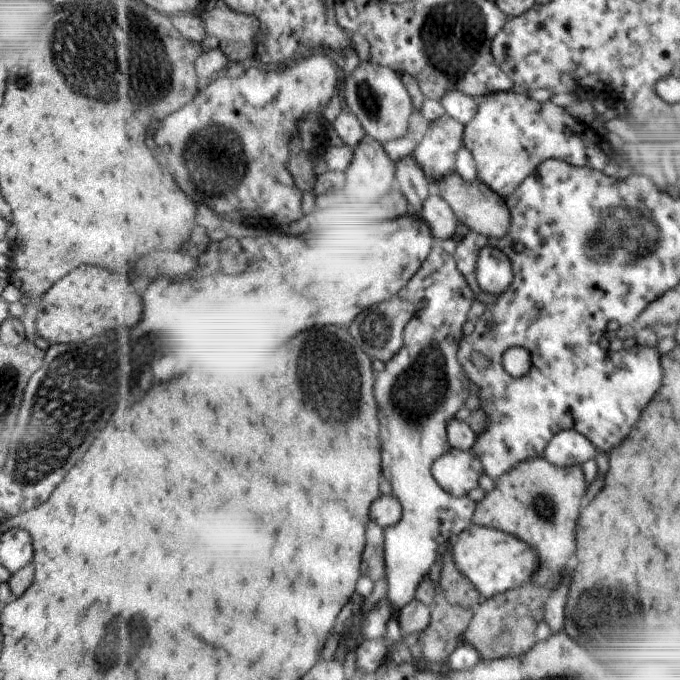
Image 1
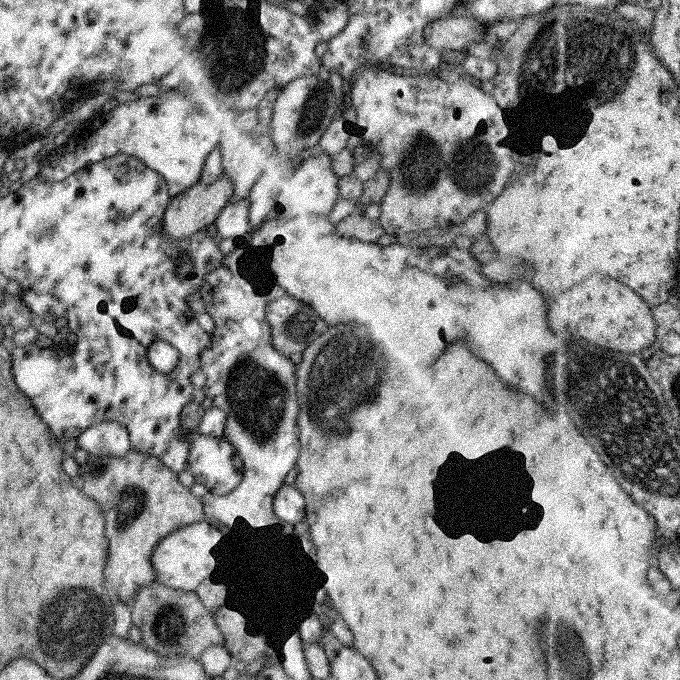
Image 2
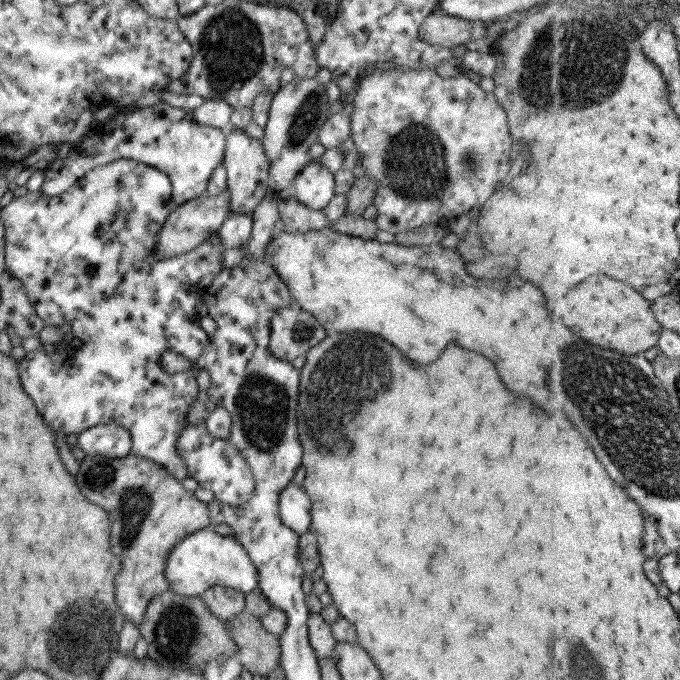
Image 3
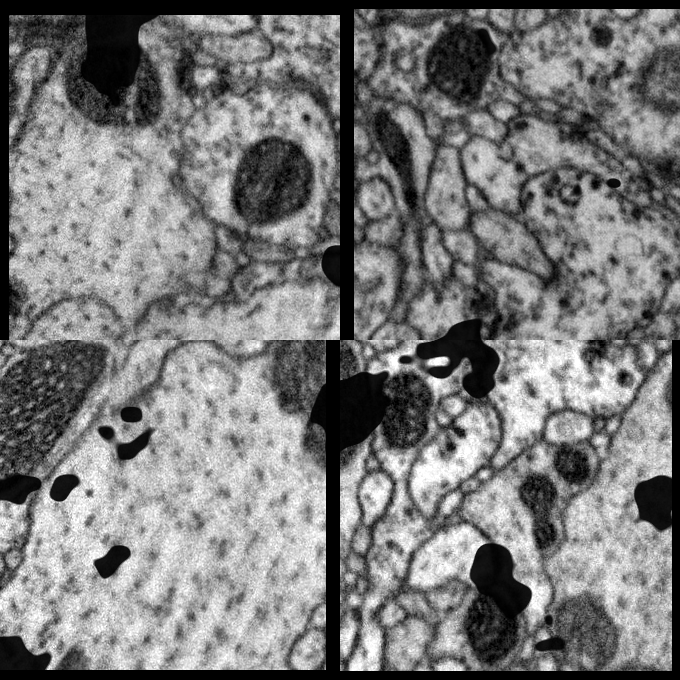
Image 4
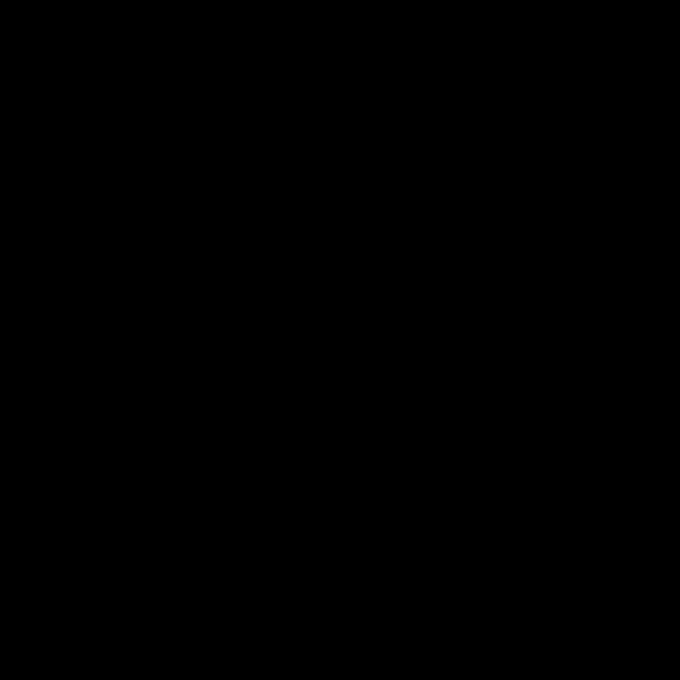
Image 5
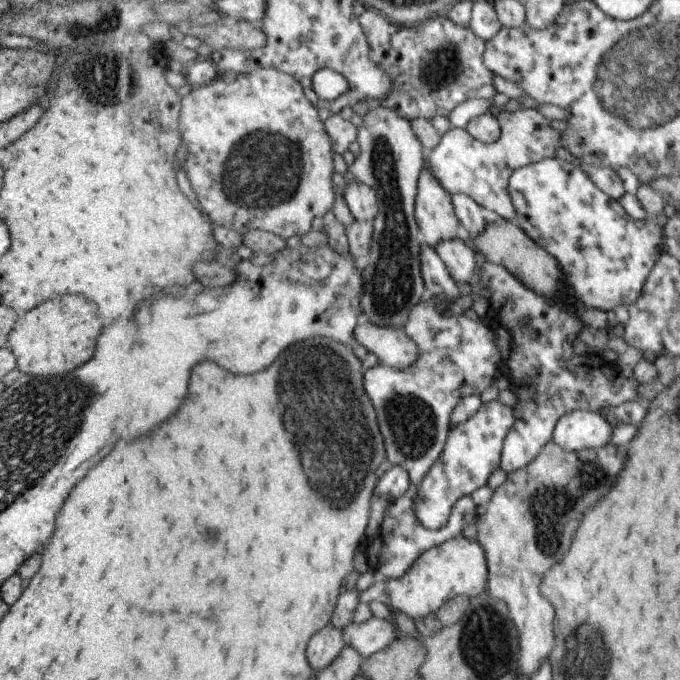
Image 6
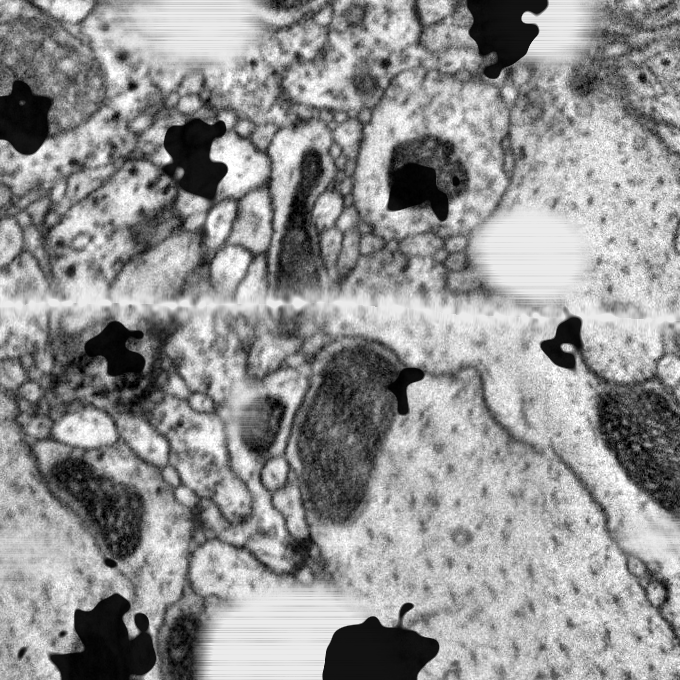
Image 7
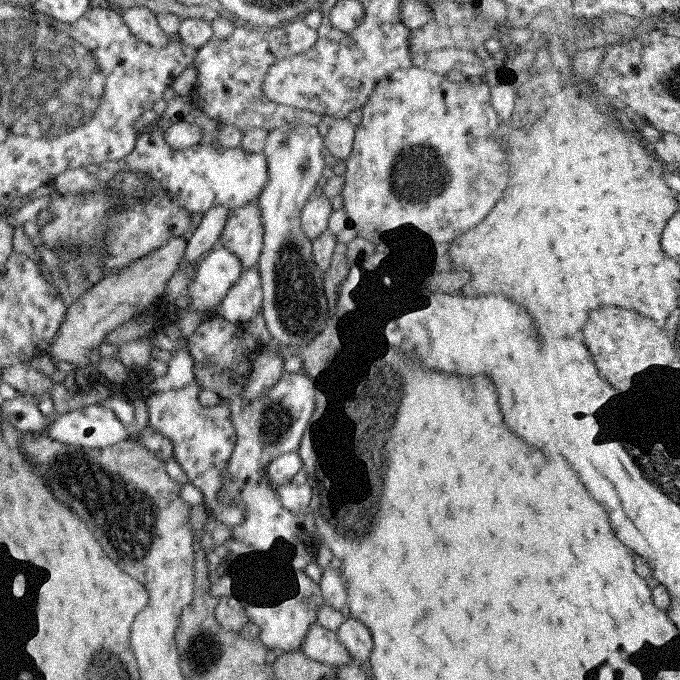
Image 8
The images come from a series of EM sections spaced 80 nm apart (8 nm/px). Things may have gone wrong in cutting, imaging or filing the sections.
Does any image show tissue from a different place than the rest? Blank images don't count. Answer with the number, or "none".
none

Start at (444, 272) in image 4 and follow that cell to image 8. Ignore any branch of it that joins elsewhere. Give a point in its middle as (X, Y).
(241, 303)

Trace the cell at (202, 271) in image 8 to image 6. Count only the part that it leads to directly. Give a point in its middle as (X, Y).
(462, 261)

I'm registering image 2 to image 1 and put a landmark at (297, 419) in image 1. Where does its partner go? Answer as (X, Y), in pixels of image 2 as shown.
(378, 414)

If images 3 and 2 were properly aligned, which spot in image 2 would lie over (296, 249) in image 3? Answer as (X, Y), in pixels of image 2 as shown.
(293, 243)

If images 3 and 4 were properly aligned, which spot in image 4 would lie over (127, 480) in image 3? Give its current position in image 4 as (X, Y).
(544, 471)

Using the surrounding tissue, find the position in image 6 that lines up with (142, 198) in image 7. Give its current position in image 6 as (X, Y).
(546, 198)

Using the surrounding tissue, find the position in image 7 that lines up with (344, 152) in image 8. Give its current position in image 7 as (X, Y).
(353, 152)

